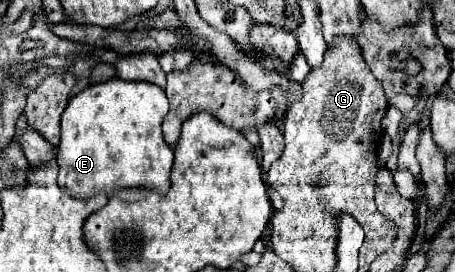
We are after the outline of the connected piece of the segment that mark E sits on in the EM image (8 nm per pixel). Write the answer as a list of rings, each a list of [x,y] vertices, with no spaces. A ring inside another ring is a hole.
[[[112,77],[74,95],[62,113],[62,139],[58,145],[60,189],[78,199],[94,197],[98,191],[110,191],[112,187],[146,187],[164,193],[170,187],[170,171],[174,161],[174,149],[164,143],[160,127],[166,113],[168,99],[164,89],[146,81],[122,81],[120,77]]]

